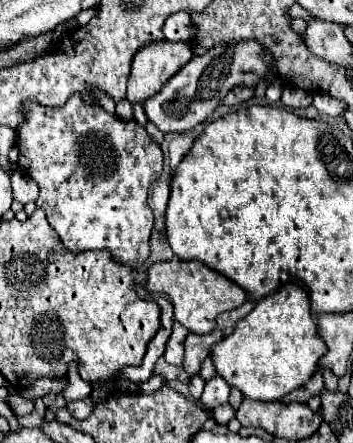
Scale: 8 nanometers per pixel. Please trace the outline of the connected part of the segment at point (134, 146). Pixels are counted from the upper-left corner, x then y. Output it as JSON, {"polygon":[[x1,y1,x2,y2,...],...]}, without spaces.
{"polygon":[[75,93,65,107,55,109,27,103,25,113,27,121,17,131,17,147,21,151,17,165,41,187,37,207,47,213,63,245,73,253,107,247,119,263,129,267,143,265,151,253,149,237,155,221,147,205,147,191,163,171,163,153,159,145,139,123,109,115,99,105,87,105,79,93]]}

